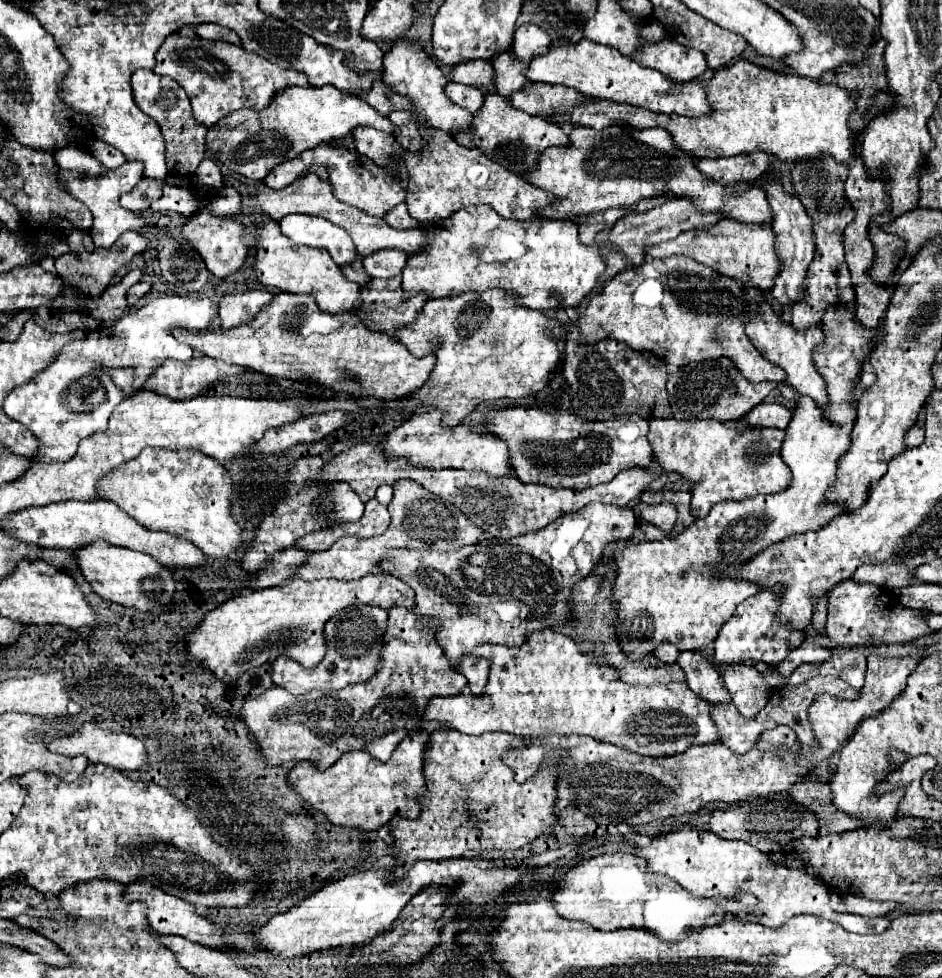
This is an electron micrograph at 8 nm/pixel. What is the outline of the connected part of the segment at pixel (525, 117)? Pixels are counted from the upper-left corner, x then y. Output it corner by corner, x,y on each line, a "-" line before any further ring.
486,94
484,106
478,110
476,118
472,120
472,126
472,134
456,134
454,140
466,148
476,146
482,154
488,154
490,160
514,174
526,174
528,170
532,170
546,148
568,146
568,136
558,124
540,116
530,116
524,110
514,108
498,94

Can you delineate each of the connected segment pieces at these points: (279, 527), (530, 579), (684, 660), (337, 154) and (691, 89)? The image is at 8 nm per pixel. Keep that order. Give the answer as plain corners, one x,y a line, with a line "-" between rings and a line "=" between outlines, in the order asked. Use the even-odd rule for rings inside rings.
320,456
300,458
292,466
288,474
284,502
280,502
278,508
262,520
258,528
258,536
254,538
246,556
242,558
242,568
246,572
254,574
256,570
264,570
276,552
282,552
288,546
294,546
296,540
312,532
328,530
336,524
358,522
362,518
364,502
358,498
358,494
350,486
344,486
344,482
316,482
316,478
322,474
322,466
324,466
324,460
=
586,504
578,512
562,514
534,534
480,542
450,552
394,550
380,568
414,588
414,612
436,620
436,640
450,664
456,664
458,672
468,678
470,692
482,696
490,662
474,656
472,650
482,644
524,646
528,634
570,622
576,582
590,576
598,566
606,544
630,540
634,526
632,508
=
680,652
678,666
686,674
688,686
704,700
716,704
716,702
730,702
730,692
720,680
720,674
710,666
710,662
700,652
=
318,146
316,150
303,152
296,158
296,162
284,162
284,166
276,166
276,170
272,170
272,174
268,174
268,178
264,178
264,182
270,188
284,188
284,186
292,184
296,178
304,176
312,164
322,164
328,168
330,182
334,186
334,194
340,200
344,200
372,216
384,216
390,208
394,208
396,204
400,204
404,200
404,178
398,182
392,178
390,172
380,170
374,162
370,162
370,158
362,158
356,152
350,152
346,148
334,148
334,146
=
564,36
554,40
552,52
534,58
530,62
530,72
528,72
532,82
568,86
596,100
628,102
634,106
648,108
652,112
662,112
662,114
674,112
680,116
696,116
696,118
714,114
704,88
712,78
712,74
714,70
708,68
698,78
692,78
688,82
670,80
664,74
660,74
660,70
640,66
610,46
590,42
588,38
582,38
580,42
574,44
574,42
568,42
568,38

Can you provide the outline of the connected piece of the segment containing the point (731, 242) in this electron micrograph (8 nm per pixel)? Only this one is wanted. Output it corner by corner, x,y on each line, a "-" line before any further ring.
724,218
718,224
710,226
710,230
712,234
708,236
696,234
696,230
684,232
674,240
660,242
648,248
648,254
652,258
668,258
674,254
682,254
744,284
750,282
762,290
770,290
774,286
774,280
782,270
782,260
776,254
776,232
772,230
770,224
746,224

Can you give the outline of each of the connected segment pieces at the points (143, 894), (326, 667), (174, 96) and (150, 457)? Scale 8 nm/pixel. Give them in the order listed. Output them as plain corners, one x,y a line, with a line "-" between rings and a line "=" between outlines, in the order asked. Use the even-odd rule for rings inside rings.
132,882
128,884
128,890
126,890
128,898
132,900
144,900
148,904
148,920
150,920
150,926
158,932
158,934
178,934
186,940
192,940
192,942
200,942
204,946
210,946
210,948
218,948
218,950
224,950
224,942
220,940
220,926
214,924
212,920
208,920
206,916
198,914
194,904
182,900
182,898
176,898
172,894
166,894
164,890
156,888
156,886
150,886
150,882
=
360,604
360,606
348,606
340,610
334,618
330,618
324,626
324,638
326,638
326,656
324,660
314,668
304,668
296,660
290,660
288,656
280,656
272,664
272,680
276,686
284,686
292,694
304,694
310,690
340,690
348,684
366,682
376,674
376,668
382,660
384,650
384,634
388,624
388,610
380,606
=
136,70
132,74
132,92
134,92
136,104
148,116
156,118
156,122
162,128
162,134
166,140
168,172
170,174
194,174
194,170
198,168
198,164
206,152
208,128
204,128
200,122
196,122
192,108
190,108
190,100
186,96
186,92
182,90
182,86
172,78
154,74
152,70
=
142,450
138,458
112,470
108,482
104,482
104,500
116,502
150,530
166,530
190,540
210,558
230,558
242,546
242,528
230,512
232,476
224,466
198,450

